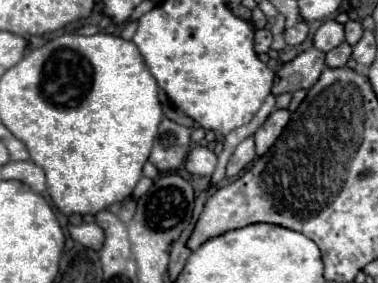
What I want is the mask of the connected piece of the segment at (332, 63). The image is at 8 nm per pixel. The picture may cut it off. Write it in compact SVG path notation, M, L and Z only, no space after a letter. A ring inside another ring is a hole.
M342 43L340 47L336 47L336 49L332 49L332 51L326 53L326 65L328 65L330 69L344 67L346 61L350 59L350 55L352 55L352 47L350 47L348 43Z

